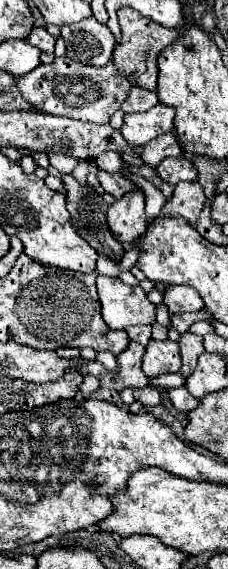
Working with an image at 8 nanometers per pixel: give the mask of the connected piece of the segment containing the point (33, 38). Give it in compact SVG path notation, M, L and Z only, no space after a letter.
M34 27L26 41L30 45L36 45L38 49L42 49L42 63L52 63L54 61L54 43L56 43L56 39L44 27Z

